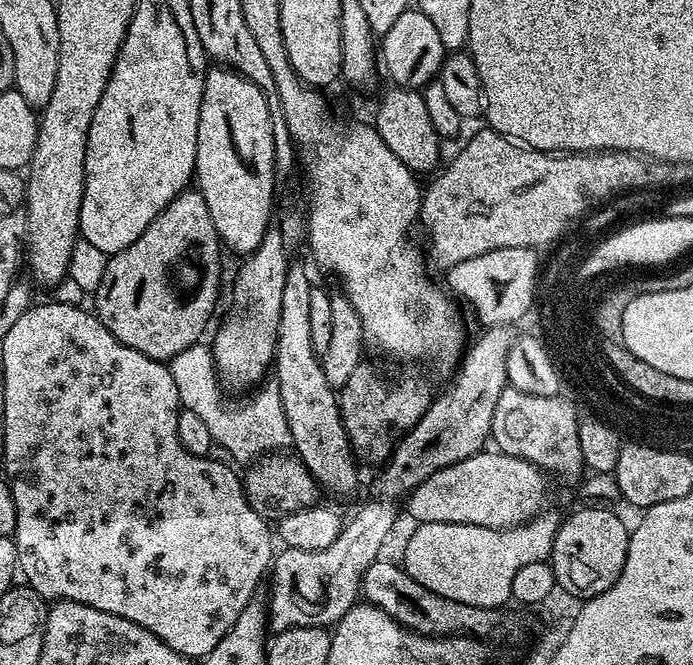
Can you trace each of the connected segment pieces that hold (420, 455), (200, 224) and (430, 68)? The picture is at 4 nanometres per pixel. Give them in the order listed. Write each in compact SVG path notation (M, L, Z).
M488 326L483 329L484 333L477 338L476 341L471 341L470 347L465 351L462 357L462 363L457 367L454 375L451 377L452 385L445 390L444 393L437 395L433 399L431 406L426 410L426 414L422 414L422 418L416 423L415 426L409 432L404 433L396 442L395 448L392 450L392 455L388 457L386 463L383 465L382 470L376 476L376 481L372 484L372 501L369 504L364 504L356 513L352 516L352 521L345 523L341 527L338 538L334 542L330 542L330 546L326 546L326 550L294 550L293 548L284 548L283 550L275 553L274 559L270 565L270 580L272 576L272 585L268 588L268 596L266 595L266 607L268 610L268 626L273 633L285 632L291 628L297 628L298 626L314 626L315 628L328 628L337 624L346 613L350 611L361 599L362 593L360 591L360 583L362 578L366 574L366 570L370 570L370 566L375 560L381 559L382 553L380 552L384 548L384 543L388 540L388 535L392 532L392 527L396 524L396 503L401 503L402 498L411 494L416 487L422 482L426 482L426 478L430 478L430 474L434 474L438 470L442 470L446 466L450 466L454 462L462 462L462 458L470 458L474 453L481 451L485 447L484 443L489 443L492 435L492 423L494 422L494 410L498 406L498 398L502 398L504 389L509 387L508 383L508 371L506 370L506 362L508 361L508 355L510 354L510 346L514 339L513 333L508 332L509 329L504 326Z
M198 190L180 192L126 250L108 256L102 280L94 293L95 316L118 342L130 346L130 350L138 350L146 358L169 362L187 347L201 343L200 335L208 328L208 311L220 288L220 252L220 236L202 194Z
M409 7L403 12L394 26L386 30L386 34L378 40L378 60L388 71L391 83L398 88L414 88L423 90L426 85L433 83L440 75L440 68L444 65L446 49L442 38L438 38L438 30L434 22L419 7Z

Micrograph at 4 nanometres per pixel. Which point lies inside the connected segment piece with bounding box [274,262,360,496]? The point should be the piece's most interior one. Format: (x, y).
(312, 410)

